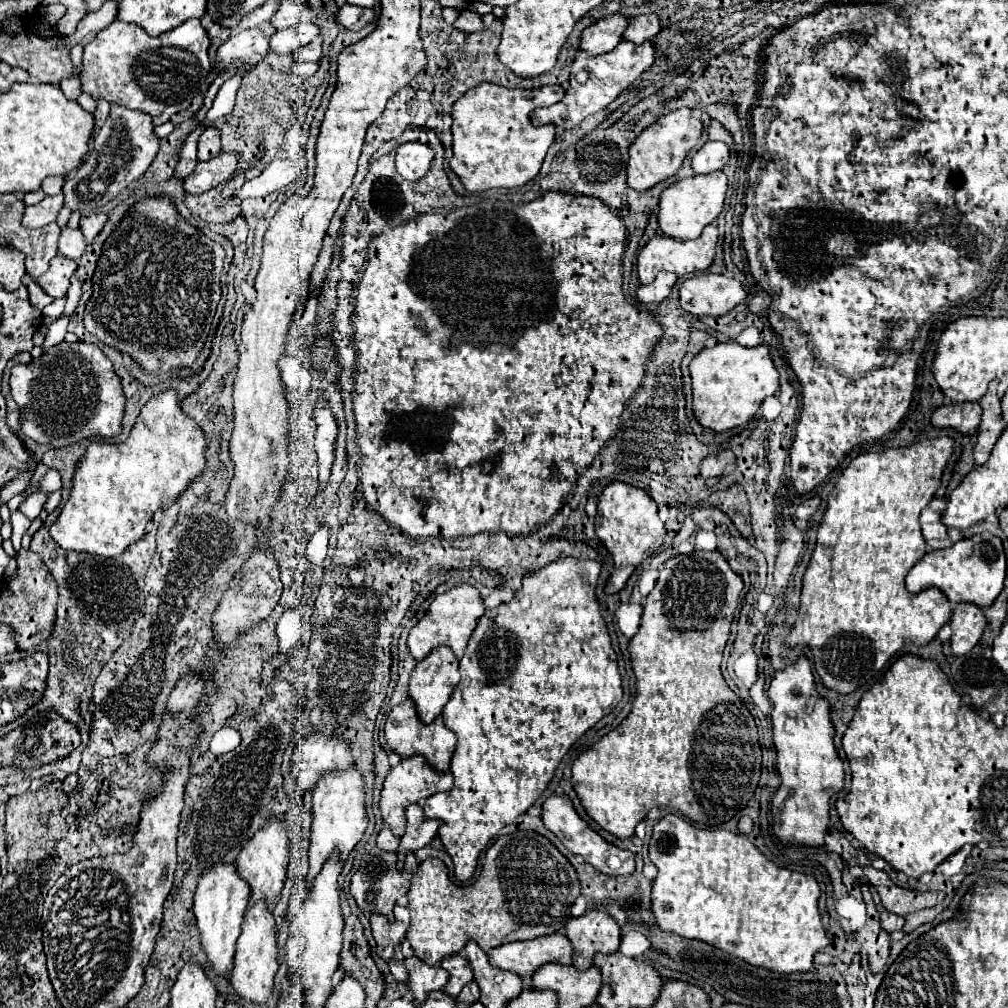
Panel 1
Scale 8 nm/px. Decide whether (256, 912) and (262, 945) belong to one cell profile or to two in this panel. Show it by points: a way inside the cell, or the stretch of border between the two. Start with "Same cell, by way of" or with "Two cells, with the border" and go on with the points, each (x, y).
Same cell, by way of (259, 929)

